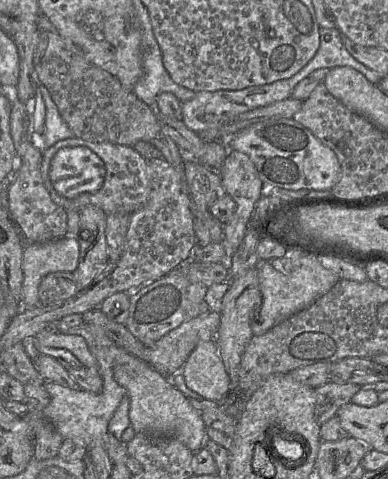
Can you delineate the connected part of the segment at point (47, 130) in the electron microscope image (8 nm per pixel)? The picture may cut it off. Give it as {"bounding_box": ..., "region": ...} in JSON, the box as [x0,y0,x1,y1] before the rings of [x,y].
{"bounding_box":[37,84,73,149],"region":[[[39,84],[38,91],[45,103],[44,131],[40,137],[37,137],[39,146],[46,149],[58,141],[73,138],[73,132],[60,115],[47,88],[43,84]]]}

